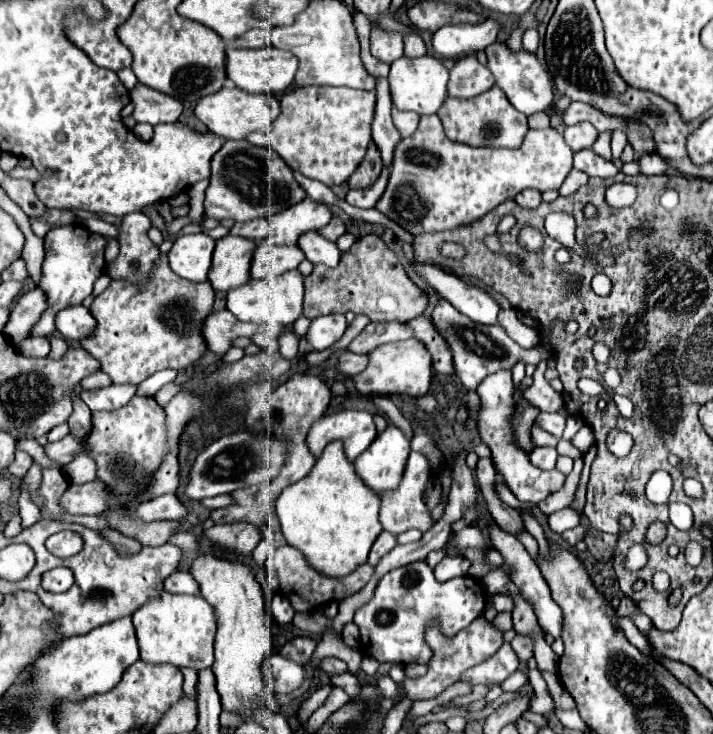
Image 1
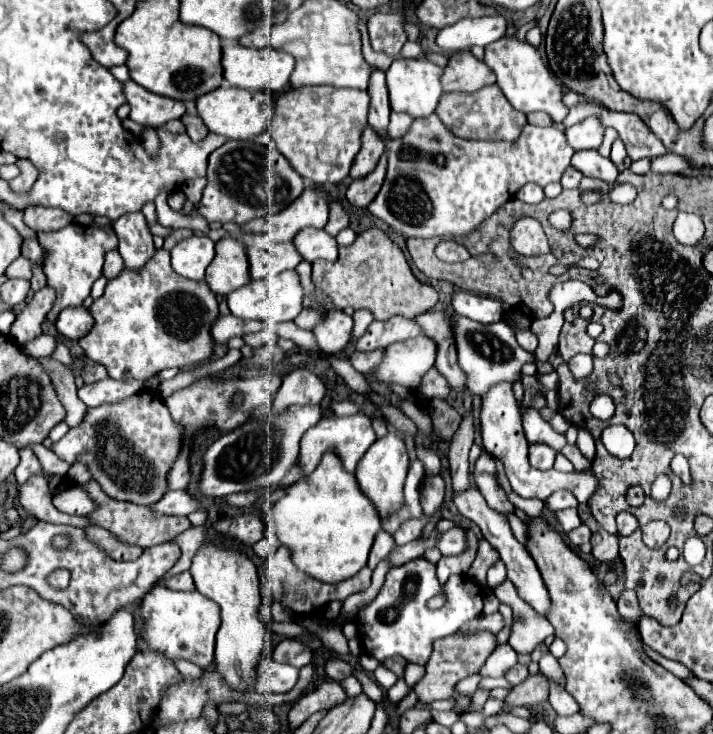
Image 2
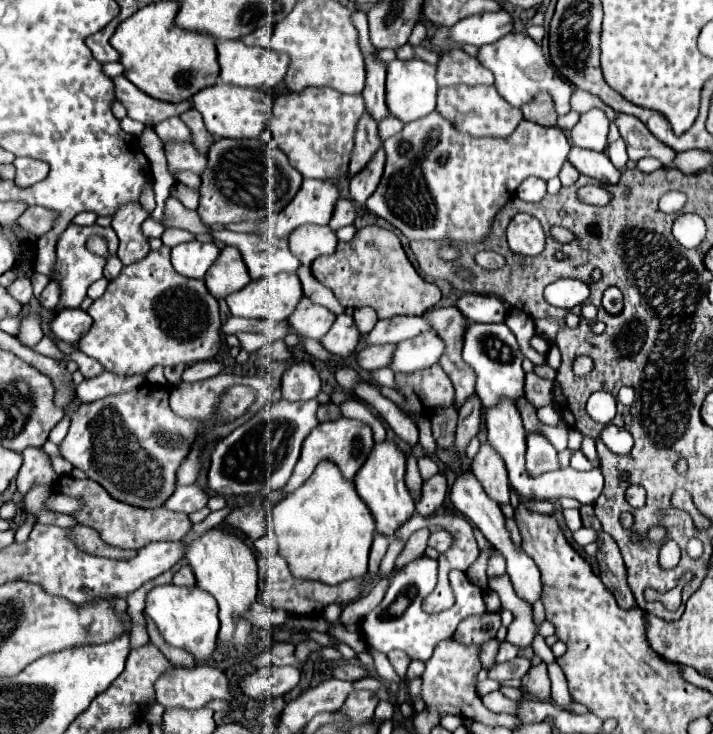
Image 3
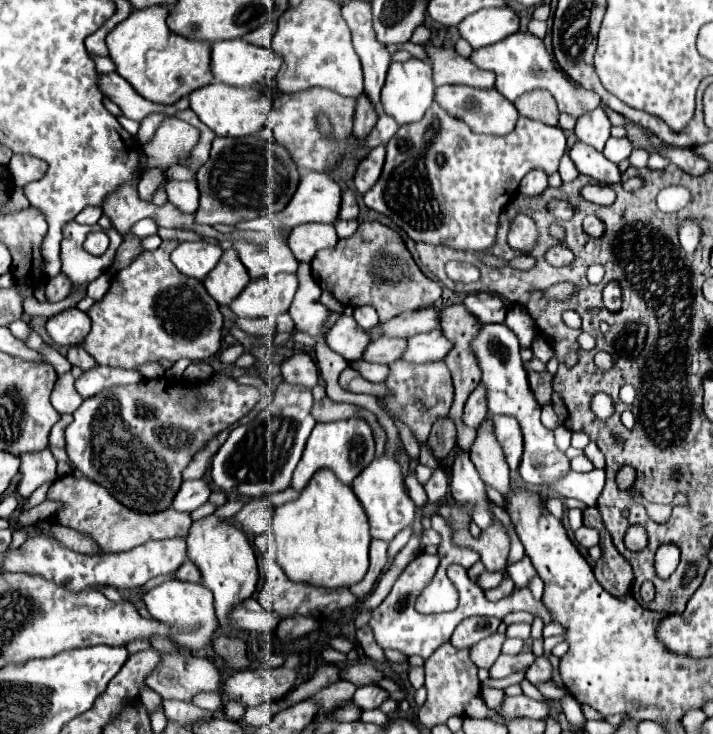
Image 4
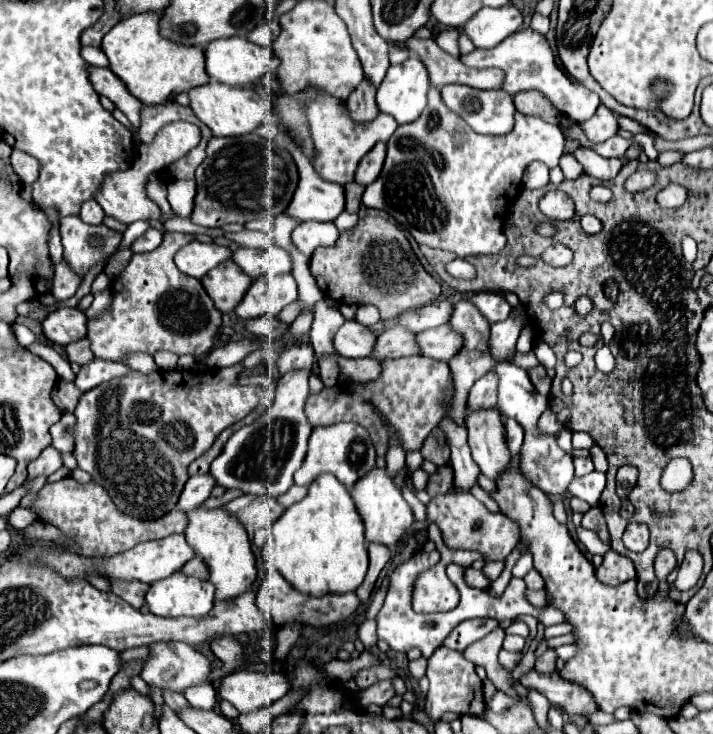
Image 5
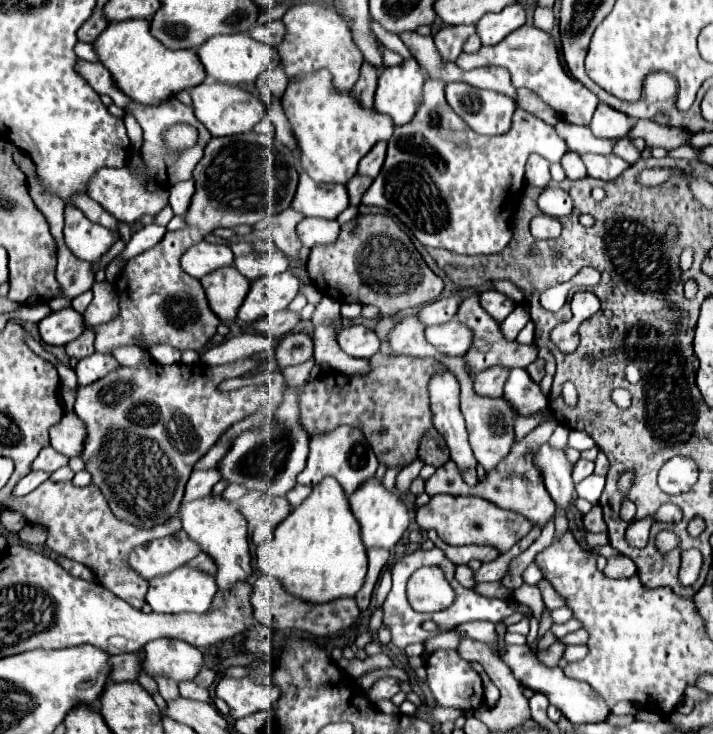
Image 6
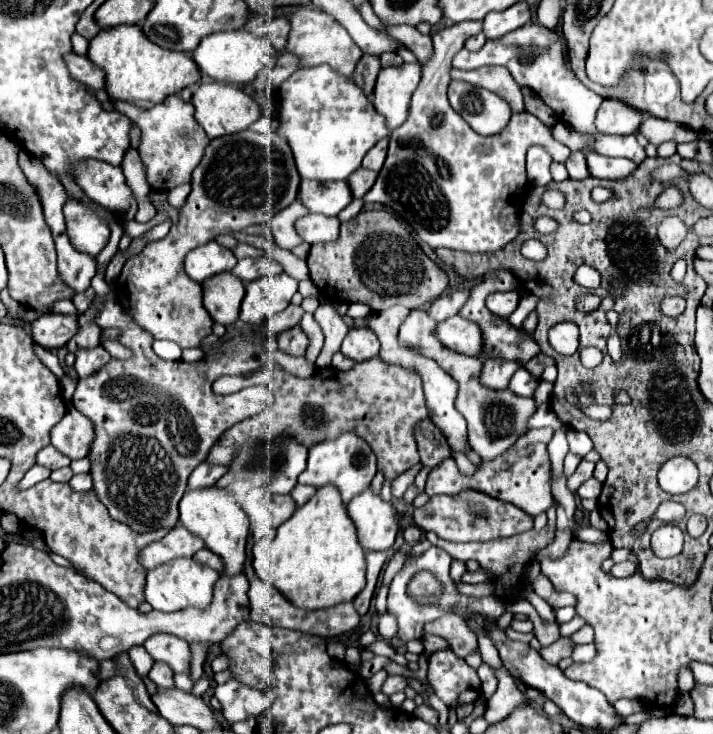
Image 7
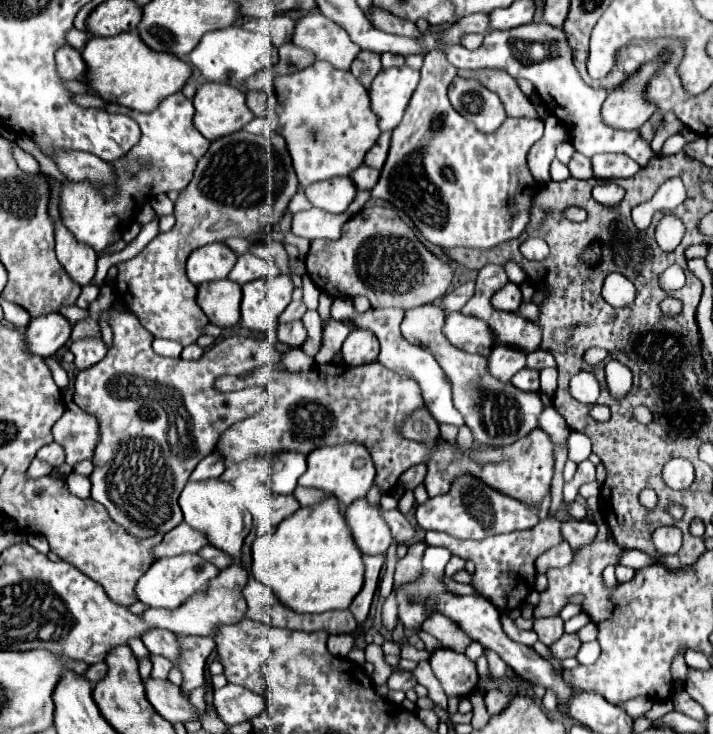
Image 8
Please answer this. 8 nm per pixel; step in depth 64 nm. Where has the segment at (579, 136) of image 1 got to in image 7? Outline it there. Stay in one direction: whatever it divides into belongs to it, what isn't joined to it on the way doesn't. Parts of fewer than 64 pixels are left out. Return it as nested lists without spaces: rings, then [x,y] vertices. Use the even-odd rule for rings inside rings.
[[[604,100],[596,116],[596,126],[604,134],[634,134],[642,120],[644,112],[636,112],[636,108],[620,104],[620,100]]]

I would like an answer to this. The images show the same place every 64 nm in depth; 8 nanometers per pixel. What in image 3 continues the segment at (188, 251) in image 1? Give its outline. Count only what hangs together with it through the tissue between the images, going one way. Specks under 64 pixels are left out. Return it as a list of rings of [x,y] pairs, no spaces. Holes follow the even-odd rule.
[[[186,242],[172,248],[172,266],[186,278],[204,278],[208,268],[216,262],[220,248],[214,242]]]

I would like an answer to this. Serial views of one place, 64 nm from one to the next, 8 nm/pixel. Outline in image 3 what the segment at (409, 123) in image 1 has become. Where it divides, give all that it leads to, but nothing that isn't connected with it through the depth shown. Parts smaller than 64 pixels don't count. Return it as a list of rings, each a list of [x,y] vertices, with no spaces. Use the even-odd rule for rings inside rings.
[[[386,116],[384,120],[378,122],[378,136],[380,136],[380,140],[384,142],[386,138],[398,134],[402,128],[404,128],[404,122],[400,122],[400,120],[394,118],[394,116]]]

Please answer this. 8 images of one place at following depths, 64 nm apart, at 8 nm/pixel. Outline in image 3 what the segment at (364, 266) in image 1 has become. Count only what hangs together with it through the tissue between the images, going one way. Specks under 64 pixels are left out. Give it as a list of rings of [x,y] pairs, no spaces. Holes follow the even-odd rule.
[[[364,226],[350,242],[338,242],[332,256],[318,256],[312,262],[314,278],[330,288],[344,308],[372,306],[378,318],[392,318],[402,314],[424,314],[432,310],[442,294],[436,284],[426,282],[408,260],[400,238],[380,226]]]

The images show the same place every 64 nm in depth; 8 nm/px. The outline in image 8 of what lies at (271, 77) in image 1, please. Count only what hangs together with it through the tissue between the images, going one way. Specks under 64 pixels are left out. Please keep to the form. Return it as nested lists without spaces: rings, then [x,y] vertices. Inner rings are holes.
[[[230,26],[224,30],[208,32],[200,44],[190,52],[190,62],[198,72],[204,76],[204,80],[210,82],[224,82],[224,84],[240,84],[242,80],[254,76],[262,68],[272,68],[274,58],[270,54],[272,42],[268,36],[260,32],[248,32],[240,26]]]

